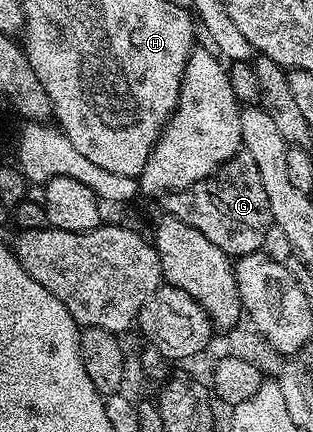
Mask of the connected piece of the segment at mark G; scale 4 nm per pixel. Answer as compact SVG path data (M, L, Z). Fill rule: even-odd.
M243 152L235 154L204 182L188 190L163 195L162 202L164 214L190 224L190 228L198 228L206 240L218 244L218 248L230 256L263 251L268 229L271 231L274 226L270 200L266 200L266 188L262 188L258 164L254 164L253 158Z

